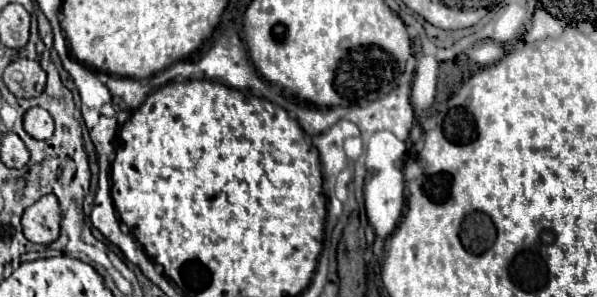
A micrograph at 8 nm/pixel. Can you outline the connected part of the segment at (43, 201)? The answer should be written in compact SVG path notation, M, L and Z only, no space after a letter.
M44 195L22 215L24 237L32 243L48 245L60 235L60 205L56 195Z

